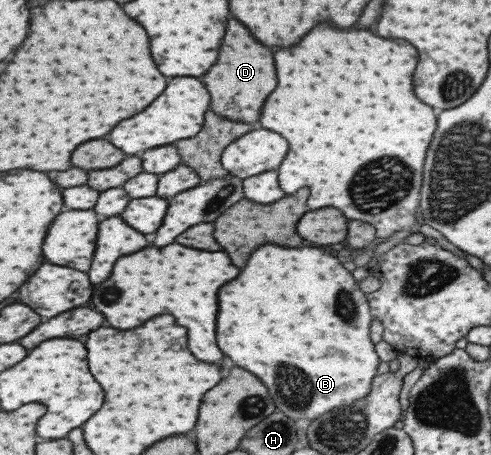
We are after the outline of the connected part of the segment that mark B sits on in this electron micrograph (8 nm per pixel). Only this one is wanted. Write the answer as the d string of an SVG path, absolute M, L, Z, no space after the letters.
M261 245L261 249L257 249L251 259L247 261L247 265L243 267L243 271L239 273L239 277L221 287L219 293L219 327L217 327L217 343L221 347L221 351L239 367L251 371L253 375L257 375L265 387L269 389L269 393L275 393L275 408L283 413L289 419L299 421L299 419L317 419L317 417L325 416L332 410L347 406L353 406L358 400L363 400L369 396L371 391L371 382L377 376L377 370L381 363L375 345L371 341L371 322L374 319L370 313L368 297L364 291L359 289L359 285L355 283L355 279L351 277L351 272L345 269L333 255L315 249L315 247L299 247L299 249L283 249L277 245Z

